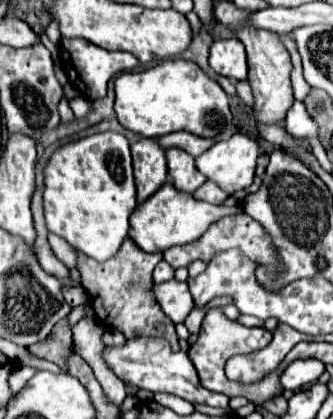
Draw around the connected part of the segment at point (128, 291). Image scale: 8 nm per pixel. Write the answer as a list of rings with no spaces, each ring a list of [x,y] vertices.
[[[132,239],[124,241],[120,253],[108,261],[92,261],[92,257],[84,257],[78,253],[76,267],[82,277],[82,287],[88,291],[90,301],[94,305],[94,313],[102,325],[114,327],[126,335],[126,339],[136,337],[164,337],[170,341],[172,349],[178,351],[178,335],[172,321],[168,321],[166,313],[156,305],[156,297],[152,297],[152,271],[156,263],[162,261],[162,253],[144,253],[134,245]]]

